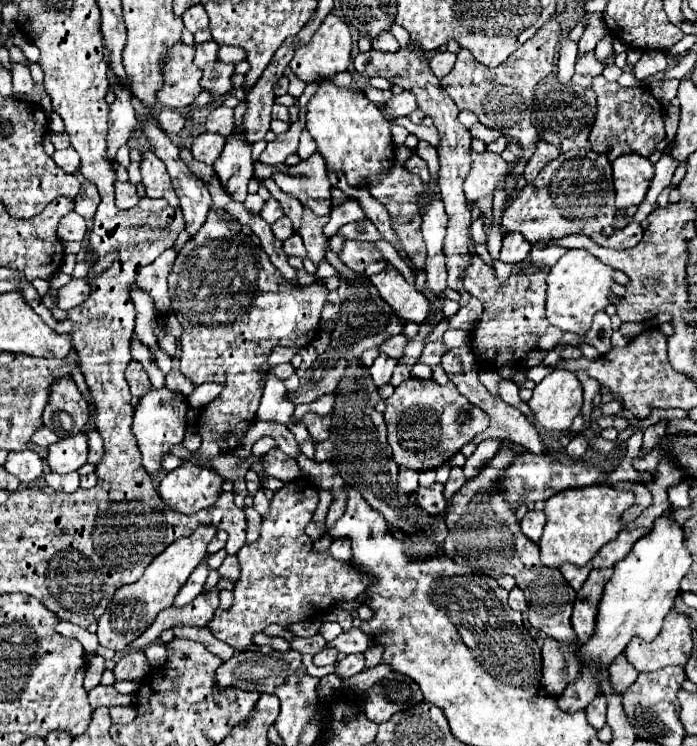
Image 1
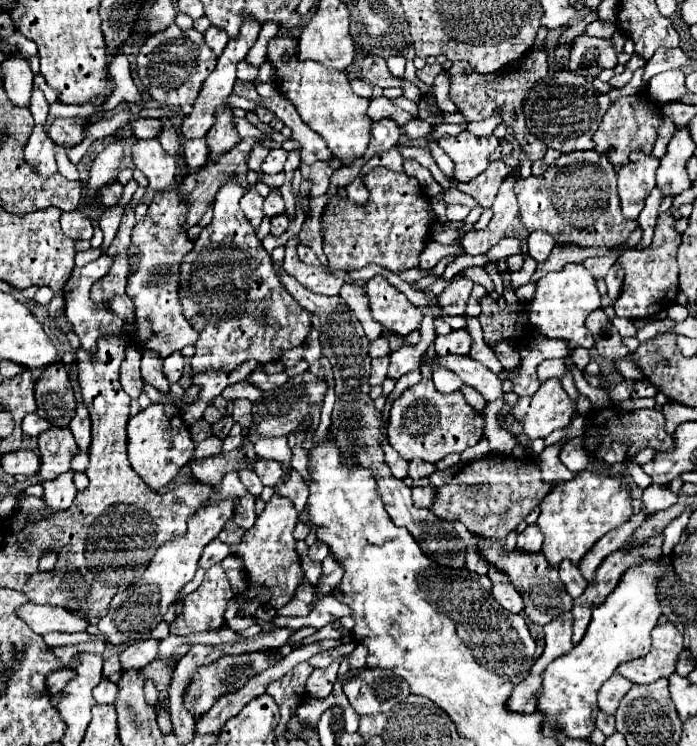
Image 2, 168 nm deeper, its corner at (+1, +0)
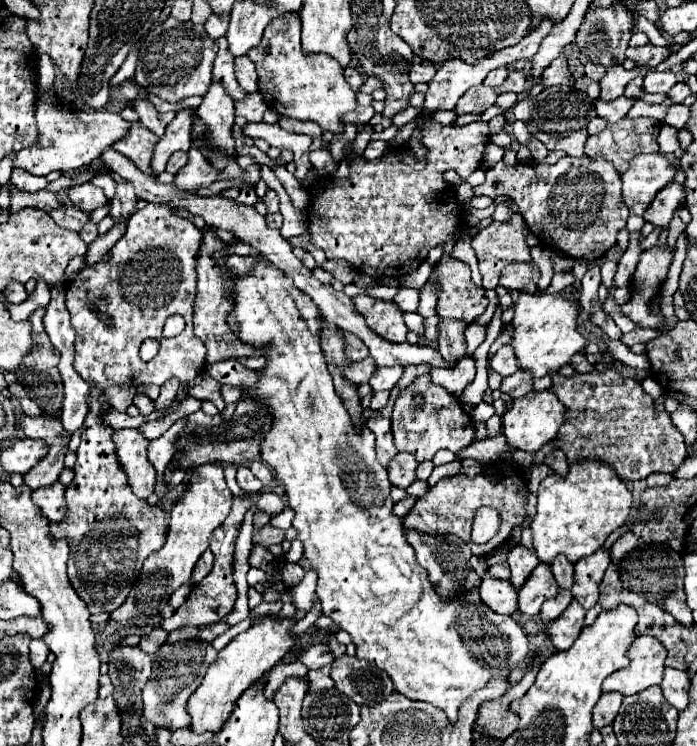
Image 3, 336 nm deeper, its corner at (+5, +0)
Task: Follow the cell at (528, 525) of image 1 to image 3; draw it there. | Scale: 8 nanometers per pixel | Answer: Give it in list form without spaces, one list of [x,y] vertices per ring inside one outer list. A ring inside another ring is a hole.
[[[521,543],[509,551],[507,561],[511,567],[511,579],[509,581],[515,585],[515,589],[519,589],[523,585],[523,579],[527,579],[531,569],[537,567],[537,563],[539,563],[535,549],[527,549]]]

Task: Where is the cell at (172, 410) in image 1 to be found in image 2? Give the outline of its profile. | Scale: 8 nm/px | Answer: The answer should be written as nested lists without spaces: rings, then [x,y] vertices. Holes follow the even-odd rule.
[[[149,405],[127,423],[127,451],[131,467],[153,491],[165,487],[179,473],[179,469],[189,463],[193,447],[195,443],[181,419],[181,409],[175,405]]]

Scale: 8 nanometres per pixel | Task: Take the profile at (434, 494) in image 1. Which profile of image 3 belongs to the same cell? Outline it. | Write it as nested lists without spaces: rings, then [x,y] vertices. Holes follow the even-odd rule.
[[[405,497],[405,499],[401,499],[399,503],[395,503],[393,511],[395,511],[397,517],[405,517],[405,515],[413,509],[415,503],[417,503],[417,497]]]

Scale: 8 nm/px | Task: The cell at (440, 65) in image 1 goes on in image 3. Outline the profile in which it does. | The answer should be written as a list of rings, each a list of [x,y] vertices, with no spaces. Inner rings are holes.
[[[427,63],[413,65],[409,71],[409,79],[411,79],[411,83],[427,83],[435,75],[435,71],[437,69],[433,65],[427,65]]]

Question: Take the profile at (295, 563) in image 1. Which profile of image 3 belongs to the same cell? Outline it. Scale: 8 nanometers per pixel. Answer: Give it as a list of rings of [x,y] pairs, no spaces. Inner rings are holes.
[[[267,523],[267,525],[259,527],[259,529],[253,529],[253,543],[261,545],[261,547],[265,547],[265,549],[269,549],[273,543],[281,543],[283,539],[285,539],[285,537],[283,537],[281,529],[273,527],[271,523]]]

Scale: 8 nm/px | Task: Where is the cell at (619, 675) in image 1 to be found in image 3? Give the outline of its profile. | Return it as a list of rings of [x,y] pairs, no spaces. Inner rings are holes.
[[[617,691],[601,695],[597,705],[593,707],[593,725],[595,725],[595,729],[601,729],[601,727],[613,723],[615,715],[621,707],[621,699],[623,699],[623,695],[617,693]]]

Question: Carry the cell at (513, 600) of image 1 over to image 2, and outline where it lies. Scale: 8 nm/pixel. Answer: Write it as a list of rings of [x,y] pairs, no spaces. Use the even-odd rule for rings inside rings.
[[[495,583],[491,587],[491,595],[495,597],[495,601],[511,611],[511,613],[521,613],[523,611],[523,599],[521,595],[515,591],[515,587],[511,587],[511,583]]]

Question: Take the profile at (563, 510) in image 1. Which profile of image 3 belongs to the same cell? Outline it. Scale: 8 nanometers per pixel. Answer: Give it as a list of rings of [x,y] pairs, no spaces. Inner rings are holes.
[[[573,463],[567,477],[549,475],[537,491],[537,515],[531,523],[533,547],[539,561],[551,563],[557,555],[565,555],[571,563],[595,553],[607,537],[619,529],[631,511],[631,491],[603,463]]]

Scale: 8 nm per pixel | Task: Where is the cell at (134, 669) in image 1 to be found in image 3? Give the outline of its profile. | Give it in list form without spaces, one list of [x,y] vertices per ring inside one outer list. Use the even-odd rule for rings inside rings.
[[[155,629],[155,631],[151,631],[149,635],[145,635],[145,637],[141,637],[141,643],[137,645],[143,653],[147,653],[147,655],[153,655],[161,645],[163,645],[163,641],[165,641],[165,637],[167,637],[167,631],[165,629]]]

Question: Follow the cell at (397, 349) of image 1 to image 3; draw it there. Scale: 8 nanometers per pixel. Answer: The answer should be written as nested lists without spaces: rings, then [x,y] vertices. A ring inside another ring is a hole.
[[[343,333],[343,335],[345,335],[345,353],[347,357],[351,357],[351,361],[361,361],[369,357],[367,345],[357,335],[351,335],[351,333]]]

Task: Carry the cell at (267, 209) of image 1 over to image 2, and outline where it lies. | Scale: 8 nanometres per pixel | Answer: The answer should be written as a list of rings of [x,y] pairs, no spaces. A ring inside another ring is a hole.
[[[271,191],[271,193],[265,197],[263,211],[265,211],[267,217],[275,217],[275,215],[285,213],[285,205],[283,205],[283,199],[281,199],[281,193],[279,193],[279,191]]]

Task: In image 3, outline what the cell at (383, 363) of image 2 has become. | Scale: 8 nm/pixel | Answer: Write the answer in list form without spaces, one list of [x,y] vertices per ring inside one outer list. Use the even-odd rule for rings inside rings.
[[[367,357],[363,361],[357,361],[357,363],[351,363],[347,369],[345,369],[345,375],[355,383],[355,385],[361,385],[361,383],[369,383],[373,371],[377,369],[375,365],[375,359]]]

